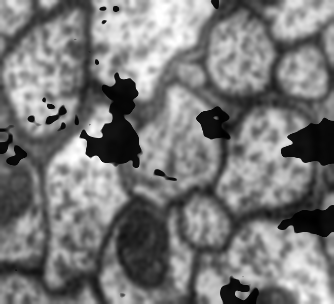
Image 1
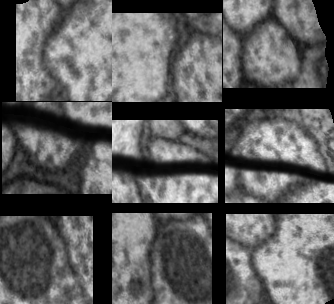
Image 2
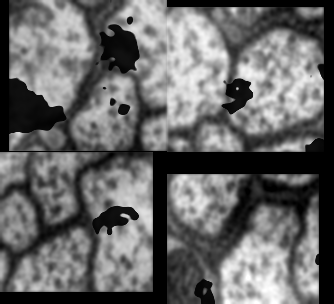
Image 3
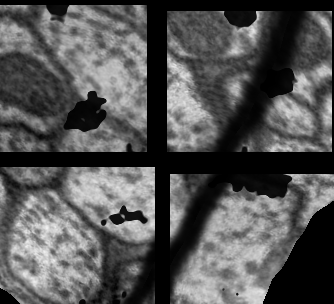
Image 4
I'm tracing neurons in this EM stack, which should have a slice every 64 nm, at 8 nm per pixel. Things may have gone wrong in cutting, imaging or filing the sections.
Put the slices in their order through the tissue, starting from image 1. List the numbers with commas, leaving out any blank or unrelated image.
1, 2, 4, 3

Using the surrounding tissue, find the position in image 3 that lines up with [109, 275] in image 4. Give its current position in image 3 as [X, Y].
[264, 19]

